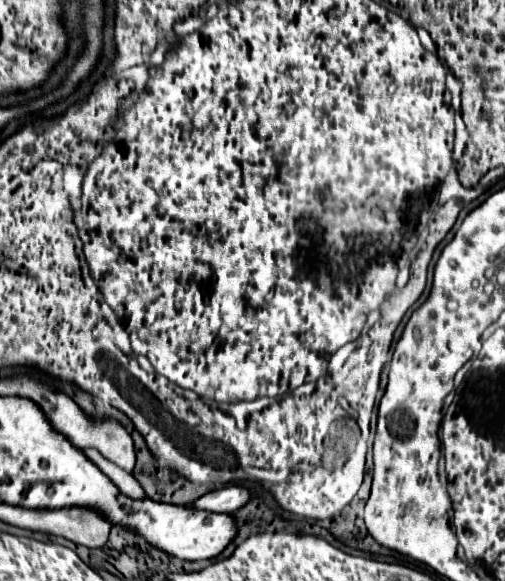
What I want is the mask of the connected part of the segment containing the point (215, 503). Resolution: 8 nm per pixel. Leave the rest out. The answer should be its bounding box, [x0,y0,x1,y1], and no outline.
[190,486,250,514]

